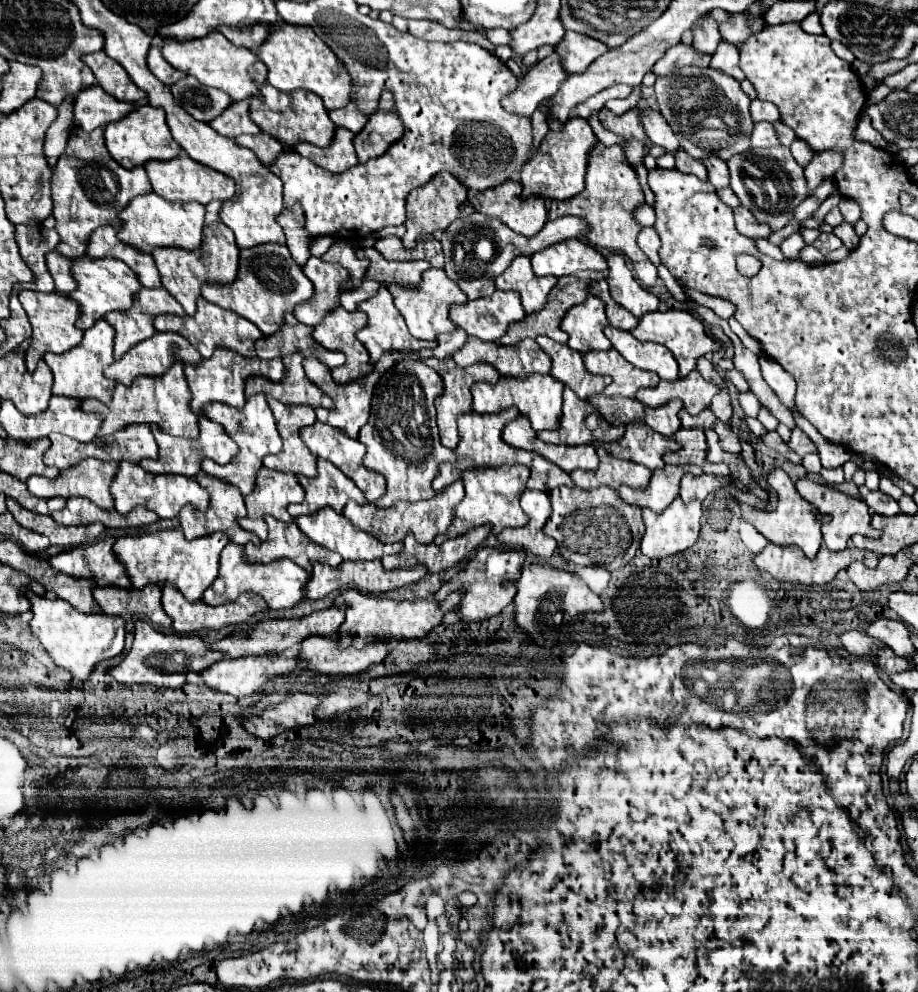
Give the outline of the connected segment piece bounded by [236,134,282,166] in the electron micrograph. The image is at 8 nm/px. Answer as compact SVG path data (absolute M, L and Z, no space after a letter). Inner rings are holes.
M244 134L244 136L238 136L236 142L250 148L260 158L260 162L264 166L268 166L278 156L278 152L282 150L282 144L274 138L270 138L268 134L254 134L254 136Z

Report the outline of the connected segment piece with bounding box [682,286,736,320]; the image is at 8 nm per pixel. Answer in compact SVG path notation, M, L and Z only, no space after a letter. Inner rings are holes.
M682 286L682 290L684 290L684 294L686 294L690 300L696 302L696 304L708 306L708 308L718 314L720 318L726 318L726 320L728 320L728 318L734 315L736 311L735 306L726 299L724 300L720 297L706 296L706 294L696 292L696 290L688 288L688 286Z

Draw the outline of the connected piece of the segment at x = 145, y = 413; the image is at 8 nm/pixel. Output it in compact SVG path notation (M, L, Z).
M172 366L162 378L136 378L132 382L132 386L122 386L122 384L118 383L112 396L112 402L108 406L102 406L98 400L90 398L82 400L80 408L86 410L86 412L102 414L102 426L100 426L98 436L114 434L114 432L122 430L128 424L156 424L164 434L180 436L180 438L196 438L198 436L198 414L194 414L188 408L188 402L190 402L190 390L186 386L186 378L184 378L184 372L182 372L182 366Z

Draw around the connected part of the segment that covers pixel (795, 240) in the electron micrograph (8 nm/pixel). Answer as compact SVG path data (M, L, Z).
M794 232L790 238L786 238L782 244L780 244L780 250L784 252L786 258L800 258L800 250L804 248L804 240L800 236L800 232Z

